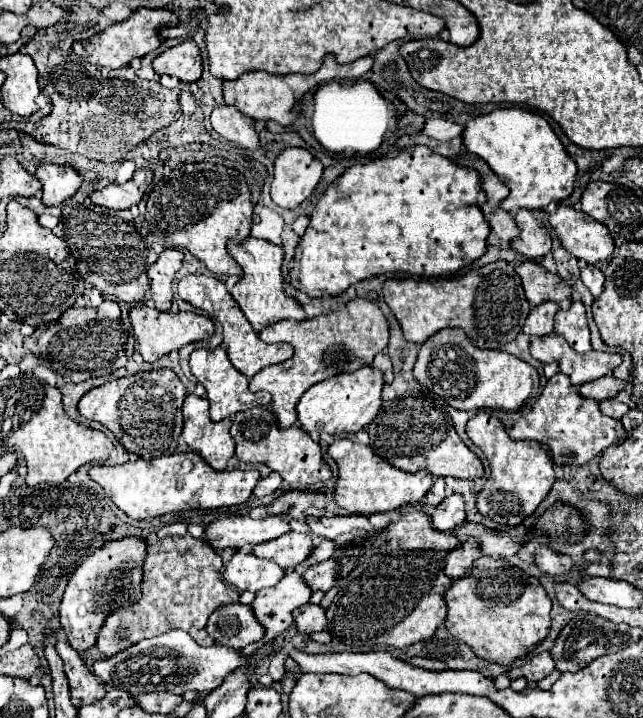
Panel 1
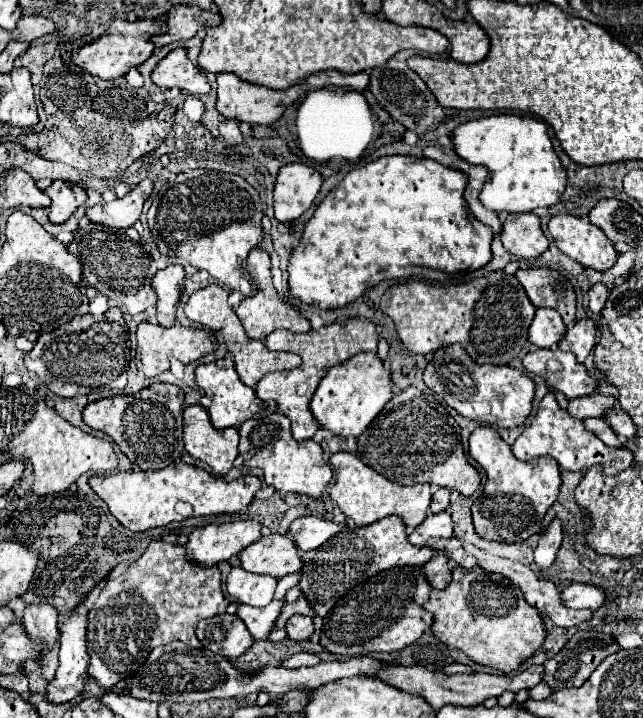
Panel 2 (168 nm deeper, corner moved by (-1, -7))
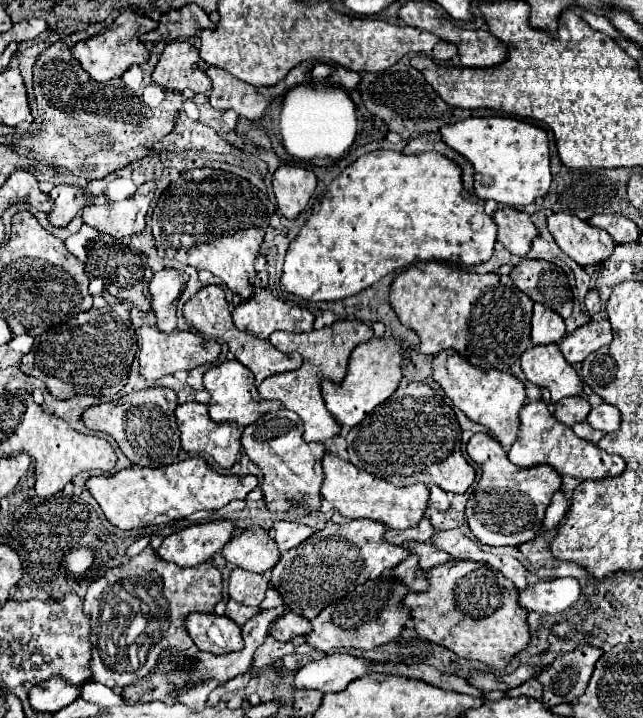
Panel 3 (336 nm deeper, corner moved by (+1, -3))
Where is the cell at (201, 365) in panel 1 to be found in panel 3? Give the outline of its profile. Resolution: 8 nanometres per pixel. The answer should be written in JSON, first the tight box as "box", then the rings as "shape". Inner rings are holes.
{"box":[203,360,282,426],"shape":[[[225,360],[223,364],[209,368],[203,376],[203,384],[205,390],[211,394],[209,416],[213,422],[235,422],[239,426],[249,426],[253,424],[253,420],[259,420],[263,414],[277,412],[282,407],[279,401],[267,401],[259,396],[253,372],[237,360]]]}

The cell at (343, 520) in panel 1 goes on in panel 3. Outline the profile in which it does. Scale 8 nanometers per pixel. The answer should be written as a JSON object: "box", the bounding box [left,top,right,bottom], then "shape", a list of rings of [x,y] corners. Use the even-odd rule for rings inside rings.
{"box":[273,522,315,552],"shape":[[[275,522],[273,524],[273,540],[277,542],[277,548],[281,552],[295,548],[303,540],[307,540],[315,530],[305,526],[305,524],[295,524],[295,522]]]}

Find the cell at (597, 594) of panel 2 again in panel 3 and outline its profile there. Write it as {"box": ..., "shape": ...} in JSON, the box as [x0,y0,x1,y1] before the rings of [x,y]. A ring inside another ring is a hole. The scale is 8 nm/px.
{"box":[519,578,581,614],"shape":[[[557,578],[557,580],[539,580],[519,590],[519,604],[527,612],[545,612],[557,614],[571,608],[581,594],[579,582],[575,578]]]}

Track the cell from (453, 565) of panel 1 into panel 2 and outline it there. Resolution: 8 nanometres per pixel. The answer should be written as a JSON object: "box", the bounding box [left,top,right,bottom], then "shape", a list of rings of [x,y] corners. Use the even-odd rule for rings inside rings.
{"box":[425,552,451,590],"shape":[[[439,552],[433,560],[429,560],[425,564],[425,572],[427,572],[427,580],[431,580],[431,586],[435,590],[447,588],[447,584],[451,582],[451,564],[447,554]]]}

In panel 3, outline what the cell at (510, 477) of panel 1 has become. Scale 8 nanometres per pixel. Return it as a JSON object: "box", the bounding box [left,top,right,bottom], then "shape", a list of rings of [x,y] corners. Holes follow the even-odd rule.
{"box":[465,434,561,546],"shape":[[[475,434],[467,444],[467,456],[481,468],[481,480],[473,488],[465,516],[471,532],[481,544],[487,546],[519,546],[533,540],[541,526],[545,508],[553,492],[561,486],[561,476],[547,464],[541,468],[517,468],[509,464],[505,450],[489,434]]]}

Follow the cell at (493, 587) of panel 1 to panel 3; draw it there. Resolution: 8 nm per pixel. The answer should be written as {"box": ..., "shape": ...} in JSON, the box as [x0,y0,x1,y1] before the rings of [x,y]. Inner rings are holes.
{"box":[401,560,529,670],"shape":[[[449,560],[441,566],[431,568],[427,572],[427,580],[429,580],[427,592],[421,592],[421,594],[409,592],[401,602],[405,608],[411,610],[411,620],[415,624],[415,630],[425,640],[431,640],[437,646],[443,646],[455,652],[459,658],[479,660],[495,670],[503,670],[509,664],[509,660],[529,644],[527,612],[521,610],[521,606],[517,604],[515,584],[509,578],[505,578],[501,572],[489,568],[487,564],[477,564],[469,560],[465,562]]]}

